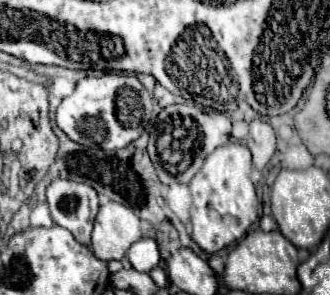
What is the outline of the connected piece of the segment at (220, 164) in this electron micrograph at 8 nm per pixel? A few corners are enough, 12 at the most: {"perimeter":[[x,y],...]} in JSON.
{"perimeter":[[228,142],[190,180],[192,238],[212,254],[258,218],[248,146]]}

